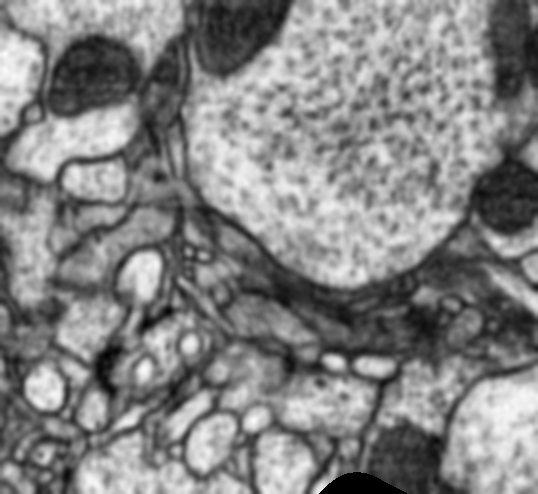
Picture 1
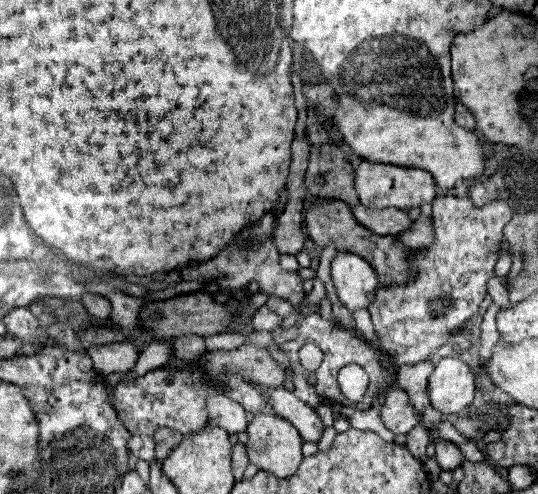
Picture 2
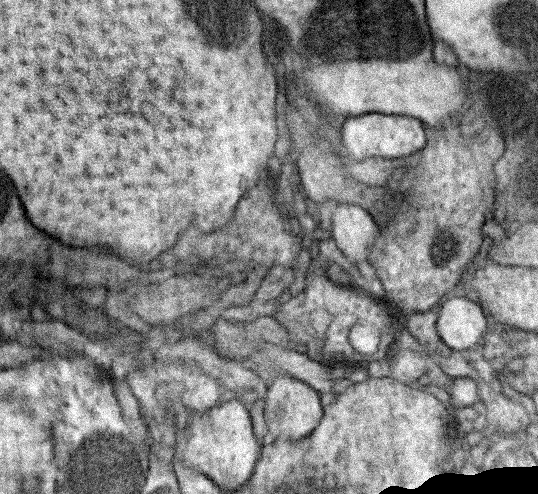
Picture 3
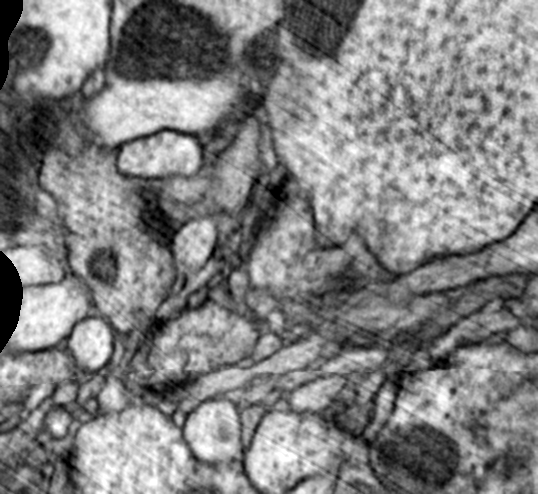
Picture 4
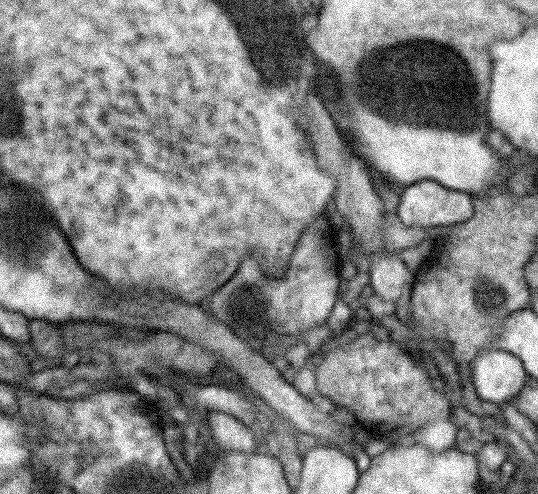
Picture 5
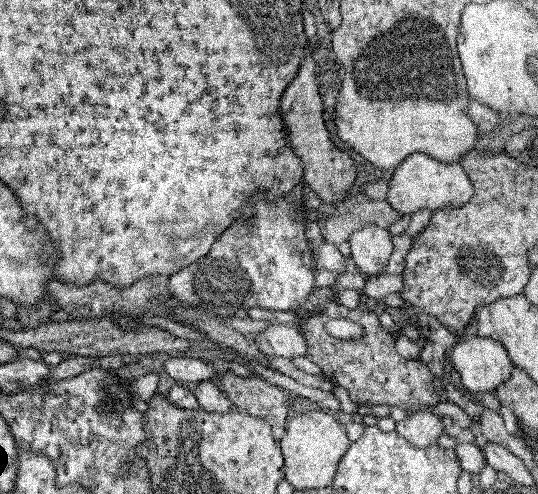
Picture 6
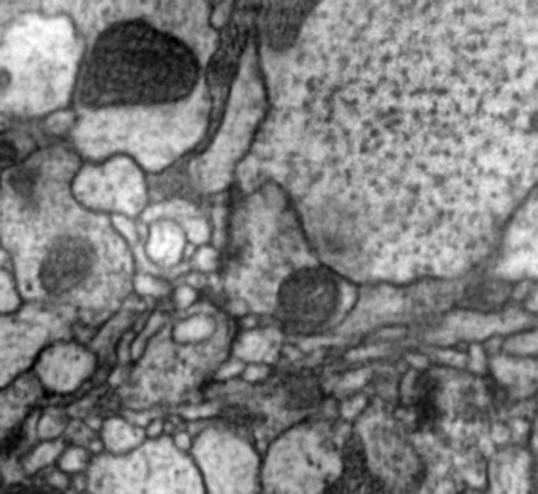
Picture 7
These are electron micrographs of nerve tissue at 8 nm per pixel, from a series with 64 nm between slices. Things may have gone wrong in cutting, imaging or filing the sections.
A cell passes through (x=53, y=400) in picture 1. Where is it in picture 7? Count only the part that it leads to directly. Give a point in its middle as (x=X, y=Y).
(x=62, y=367)

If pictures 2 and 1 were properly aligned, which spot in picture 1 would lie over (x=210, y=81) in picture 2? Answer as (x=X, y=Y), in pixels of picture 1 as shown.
(x=281, y=86)

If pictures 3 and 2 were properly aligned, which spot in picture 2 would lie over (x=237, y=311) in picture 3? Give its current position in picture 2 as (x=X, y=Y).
(x=229, y=339)

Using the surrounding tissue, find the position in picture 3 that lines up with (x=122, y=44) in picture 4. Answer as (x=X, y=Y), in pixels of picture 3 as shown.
(x=410, y=23)

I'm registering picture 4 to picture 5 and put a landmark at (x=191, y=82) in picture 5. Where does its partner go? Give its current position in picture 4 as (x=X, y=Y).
(x=407, y=54)

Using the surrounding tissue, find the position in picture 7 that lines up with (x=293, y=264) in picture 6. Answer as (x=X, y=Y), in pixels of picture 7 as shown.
(x=238, y=267)

